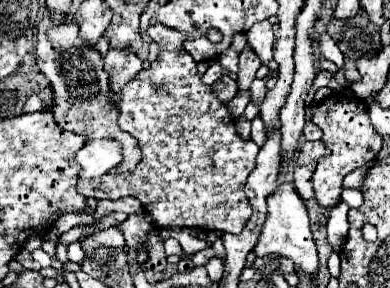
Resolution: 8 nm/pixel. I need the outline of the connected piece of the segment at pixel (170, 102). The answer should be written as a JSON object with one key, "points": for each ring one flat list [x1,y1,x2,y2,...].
{"points":[[160,22,150,24,148,34,152,40,158,42,160,56,148,70,142,70,120,90,118,100,118,124,124,132,132,134,138,140,142,148,142,160,128,176,116,176,114,172,108,172,98,182,78,182,76,188,86,198,96,200,116,200,124,196,134,196,148,210,156,228,178,226,240,234,252,214,252,208,244,194,244,184,248,174,256,166,256,154,260,148,252,140,244,142,238,136,234,128,234,118,230,118,226,106,212,94,210,86,200,82,196,62,182,46,184,36,172,28,162,28]]}

